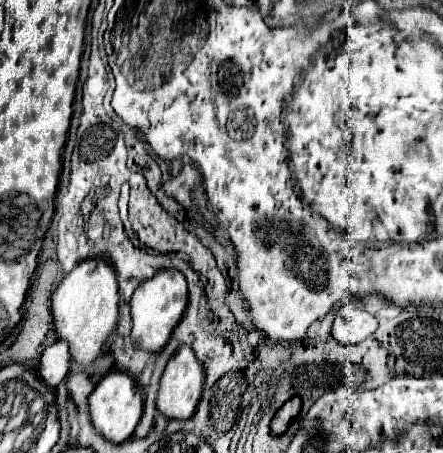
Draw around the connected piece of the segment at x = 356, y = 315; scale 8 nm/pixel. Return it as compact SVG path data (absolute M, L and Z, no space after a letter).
M343 305L335 315L331 335L343 345L353 345L367 339L375 329L377 319L371 313L355 309L353 305Z

